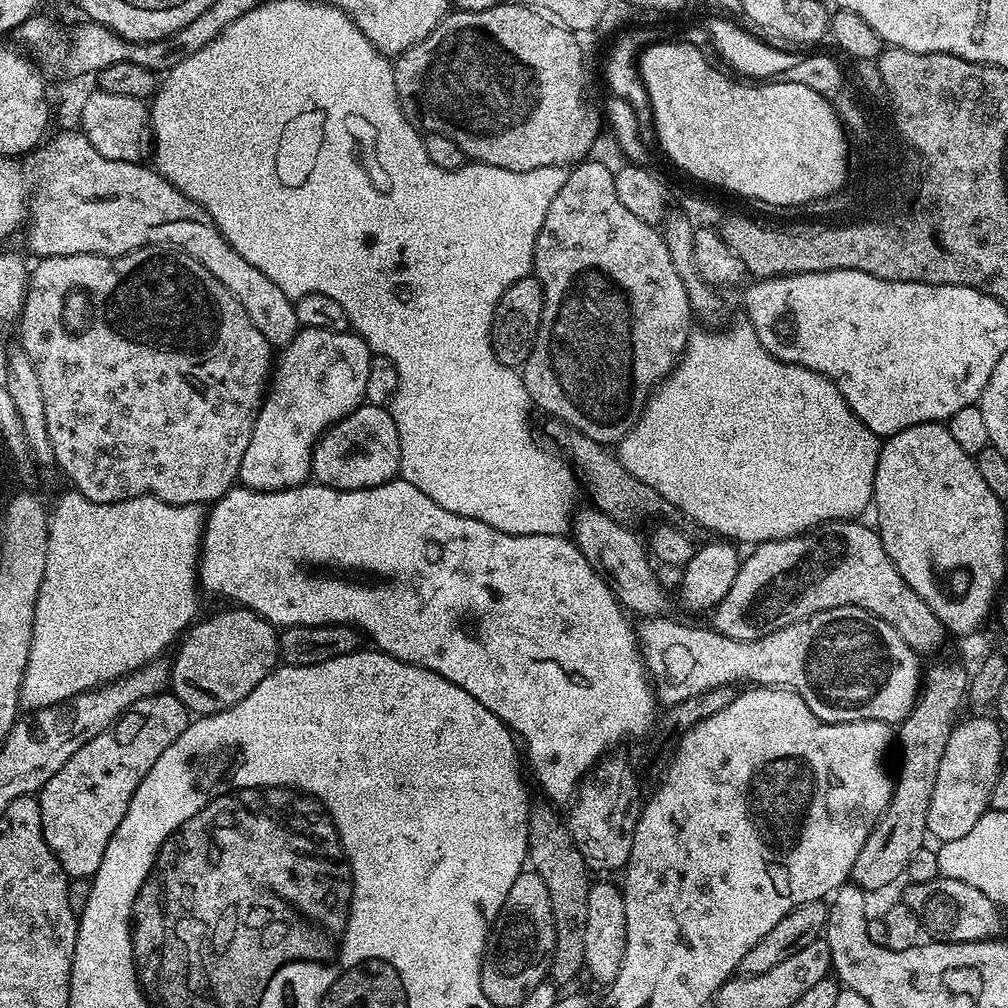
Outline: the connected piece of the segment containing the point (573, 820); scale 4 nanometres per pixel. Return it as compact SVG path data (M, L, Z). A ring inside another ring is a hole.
M611 756L601 759L592 769L571 801L569 812L566 812L568 833L593 873L619 873L627 865L632 835L640 817L641 805L636 804L636 799L642 796L642 792L638 787L637 773L633 765L631 768L622 757Z

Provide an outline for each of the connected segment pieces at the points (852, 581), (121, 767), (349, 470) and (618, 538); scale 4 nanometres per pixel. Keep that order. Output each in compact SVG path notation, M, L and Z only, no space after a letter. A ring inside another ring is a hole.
M828 520L816 528L811 528L803 536L791 536L785 540L771 540L765 544L755 545L749 551L752 553L749 556L745 555L741 559L740 569L730 586L730 590L726 594L726 598L722 598L722 602L718 602L718 606L712 609L710 613L710 619L712 619L710 620L711 627L715 628L717 632L721 632L723 636L729 636L735 640L757 640L774 630L790 626L810 614L818 614L822 610L834 610L838 606L858 606L862 610L866 610L870 614L882 618L882 622L894 626L894 630L898 630L898 634L902 634L902 642L910 645L916 653L925 654L924 652L938 651L940 648L940 635L945 635L946 632L944 623L934 614L934 610L930 610L930 606L926 606L926 602L922 602L922 598L918 598L918 594L914 594L914 590L910 590L910 586L906 586L902 574L898 574L894 562L890 562L890 554L886 554L886 550L882 546L882 538L880 537L879 531L875 527L869 526L867 528L866 525L860 523L864 522L857 522L856 520Z
M171 691L142 698L142 702L124 713L111 728L86 742L40 789L42 834L69 878L96 875L98 866L102 866L102 854L106 854L106 846L122 822L140 780L146 778L162 750L186 730L188 723L188 709Z
M367 402L346 418L330 425L312 447L312 476L315 483L343 492L373 488L397 479L400 471L400 435L387 407Z
M595 506L587 507L581 507L575 513L570 525L571 539L586 558L586 562L590 562L592 569L604 578L609 590L616 594L617 600L629 613L637 612L637 617L640 618L661 615L667 609L664 607L668 604L668 596L652 573L653 561L642 540L632 533L635 531L631 527L614 522L614 518Z

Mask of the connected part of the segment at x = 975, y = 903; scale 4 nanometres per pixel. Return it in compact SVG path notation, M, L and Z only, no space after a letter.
M939 875L930 882L909 883L902 896L902 902L914 910L920 919L920 927L928 932L933 941L945 944L991 940L999 937L1000 912L998 905L977 889L956 878Z

